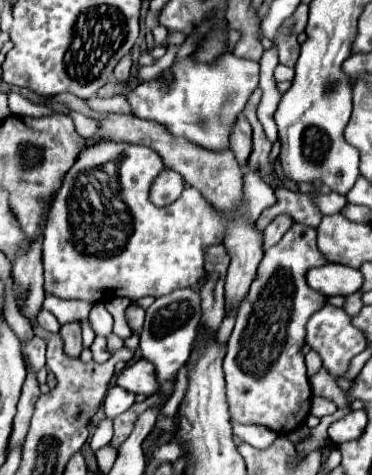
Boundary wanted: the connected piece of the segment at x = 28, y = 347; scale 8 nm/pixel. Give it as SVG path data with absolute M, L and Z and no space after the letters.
M35 336L31 342L27 342L23 346L23 356L29 358L29 364L33 366L33 370L39 370L41 366L45 366L45 342L43 342L43 338Z

